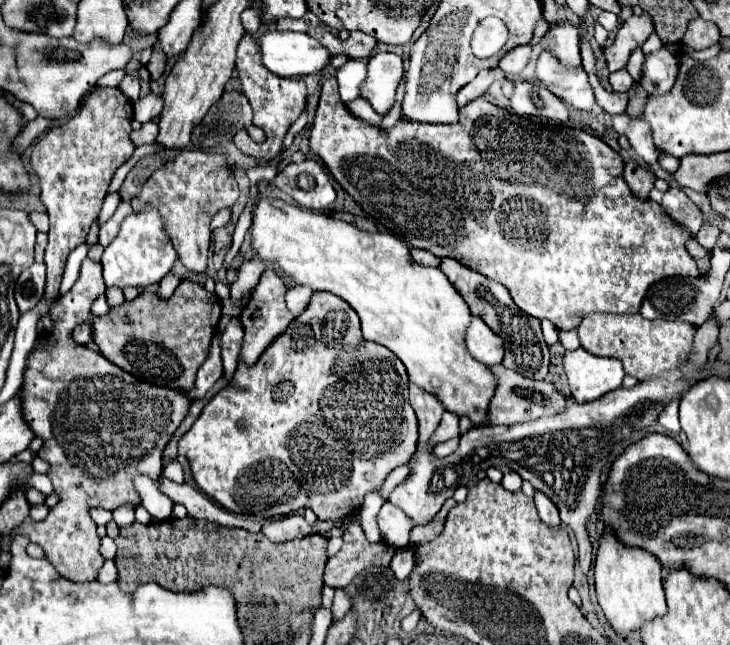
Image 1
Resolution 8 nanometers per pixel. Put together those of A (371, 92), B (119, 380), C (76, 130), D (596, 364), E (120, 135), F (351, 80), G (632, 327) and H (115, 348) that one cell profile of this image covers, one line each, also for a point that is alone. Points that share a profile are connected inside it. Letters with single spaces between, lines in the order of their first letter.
A
B
C E
D
F
G
H

